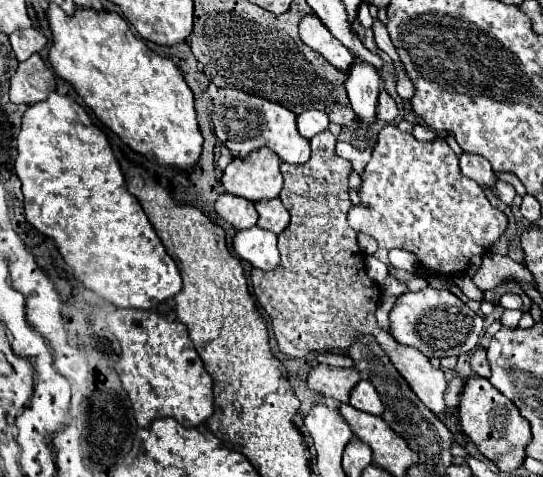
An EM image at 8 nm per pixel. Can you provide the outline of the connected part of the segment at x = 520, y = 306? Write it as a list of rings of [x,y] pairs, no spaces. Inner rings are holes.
[[[506,293],[506,295],[502,295],[502,297],[500,297],[500,305],[502,305],[504,309],[518,309],[518,311],[526,311],[526,307],[524,307],[524,303],[522,303],[520,295],[514,295],[514,293]]]

